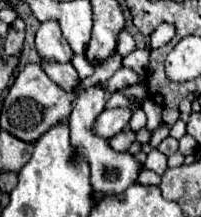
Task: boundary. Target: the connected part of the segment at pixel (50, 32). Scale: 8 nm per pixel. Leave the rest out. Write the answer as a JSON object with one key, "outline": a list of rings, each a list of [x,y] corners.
{"outline":[[[55,21],[41,23],[35,35],[35,45],[37,45],[39,57],[49,63],[71,63],[71,59],[75,57],[71,45],[61,35],[61,29]]]}

